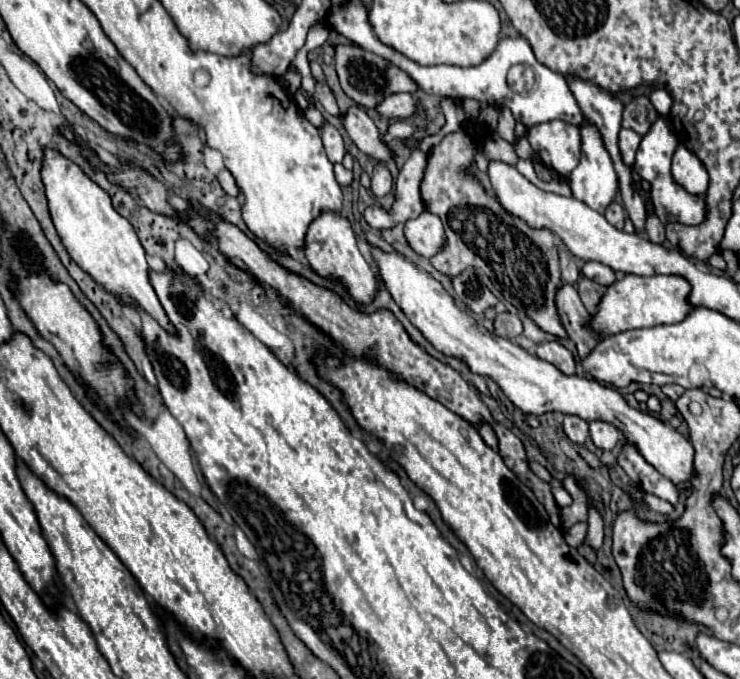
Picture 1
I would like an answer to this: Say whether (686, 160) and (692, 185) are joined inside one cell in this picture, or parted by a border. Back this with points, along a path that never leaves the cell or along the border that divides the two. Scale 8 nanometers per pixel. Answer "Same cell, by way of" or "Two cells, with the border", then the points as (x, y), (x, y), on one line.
Same cell, by way of (696, 183)

